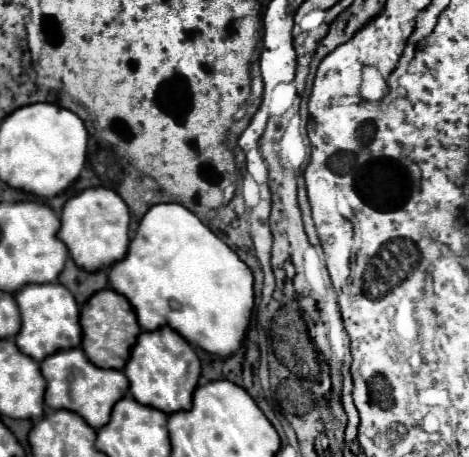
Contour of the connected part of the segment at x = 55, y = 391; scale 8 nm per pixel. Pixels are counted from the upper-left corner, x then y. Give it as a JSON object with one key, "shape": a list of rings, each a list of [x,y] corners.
{"shape":[[[67,348],[63,352],[55,352],[47,356],[47,360],[43,360],[39,366],[43,378],[47,380],[45,406],[51,410],[71,410],[83,416],[83,420],[87,420],[87,424],[91,424],[91,428],[95,430],[107,424],[113,404],[123,398],[129,388],[129,380],[121,370],[109,370],[91,364],[81,348]]]}

